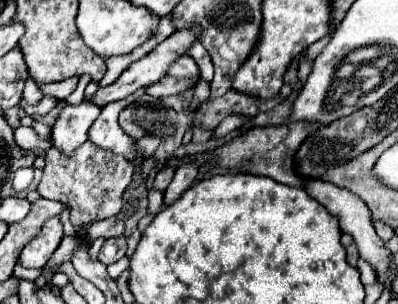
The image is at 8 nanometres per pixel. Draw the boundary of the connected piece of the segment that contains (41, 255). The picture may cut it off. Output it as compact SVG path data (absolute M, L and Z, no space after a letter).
M49 218L43 224L43 230L23 248L19 262L25 268L43 268L45 262L51 258L55 248L63 238L63 224L59 218Z

